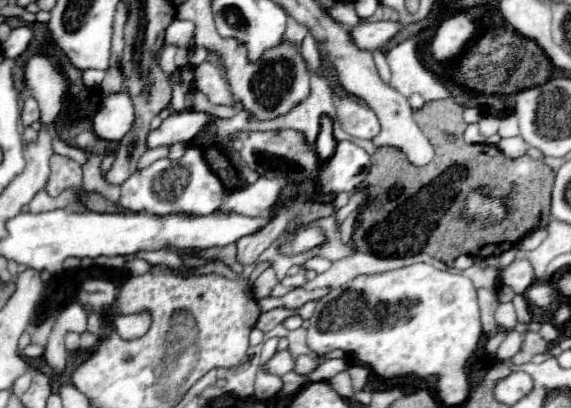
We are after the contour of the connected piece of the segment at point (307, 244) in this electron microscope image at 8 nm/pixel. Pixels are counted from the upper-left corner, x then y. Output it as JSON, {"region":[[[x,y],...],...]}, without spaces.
{"region":[[[316,225],[300,227],[294,235],[292,235],[292,229],[290,229],[290,239],[280,251],[282,253],[300,253],[300,251],[308,251],[308,249],[320,245],[322,241],[324,241],[322,231]]]}

